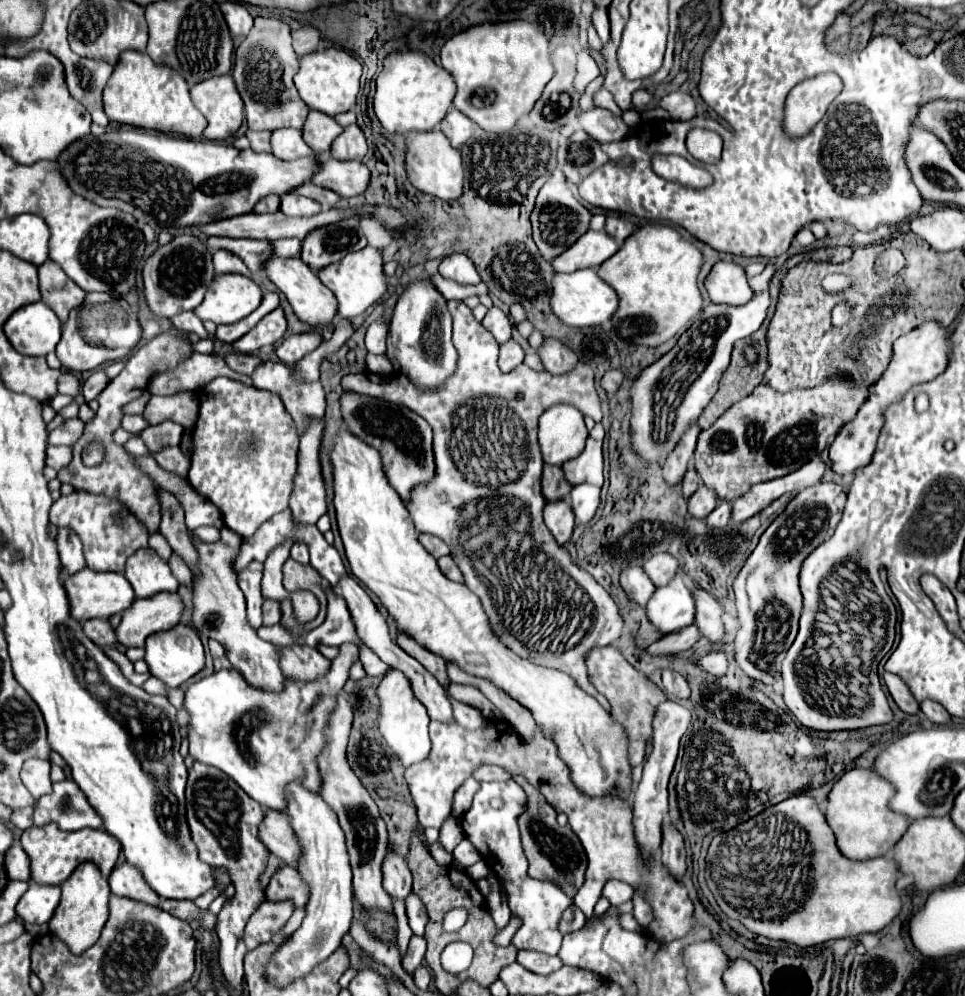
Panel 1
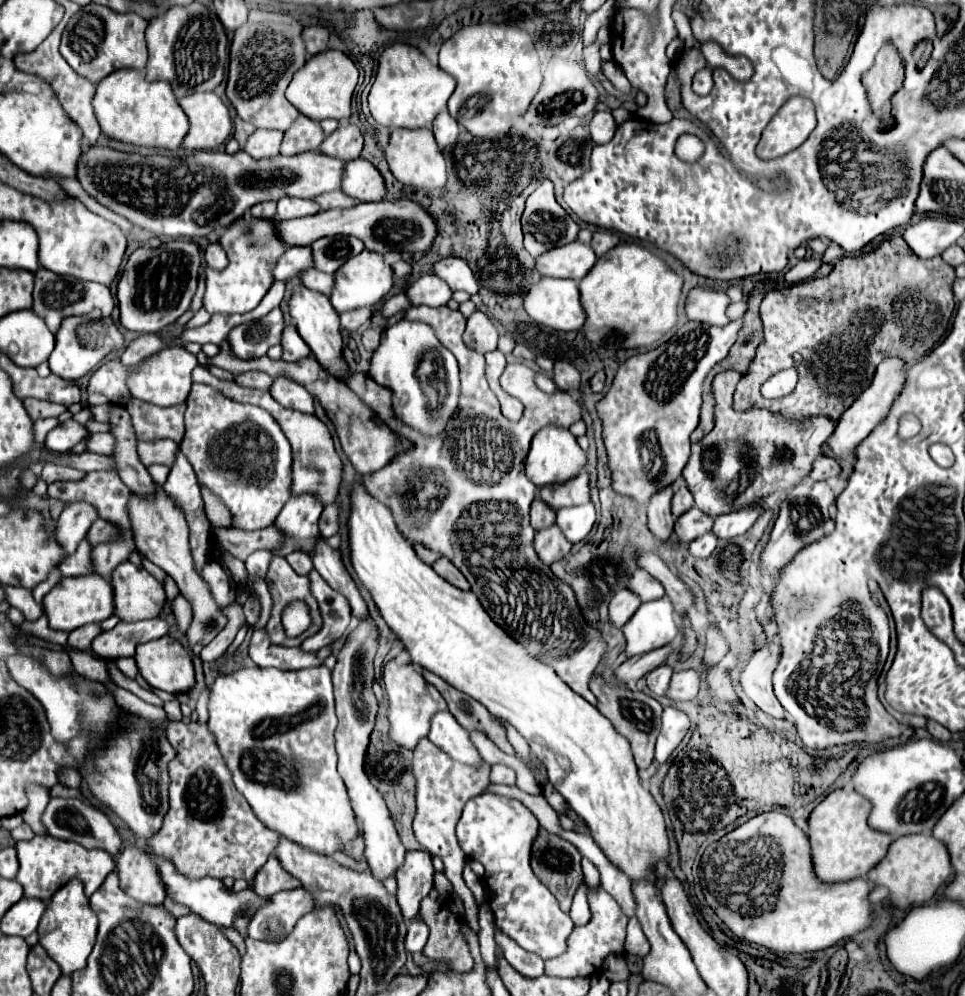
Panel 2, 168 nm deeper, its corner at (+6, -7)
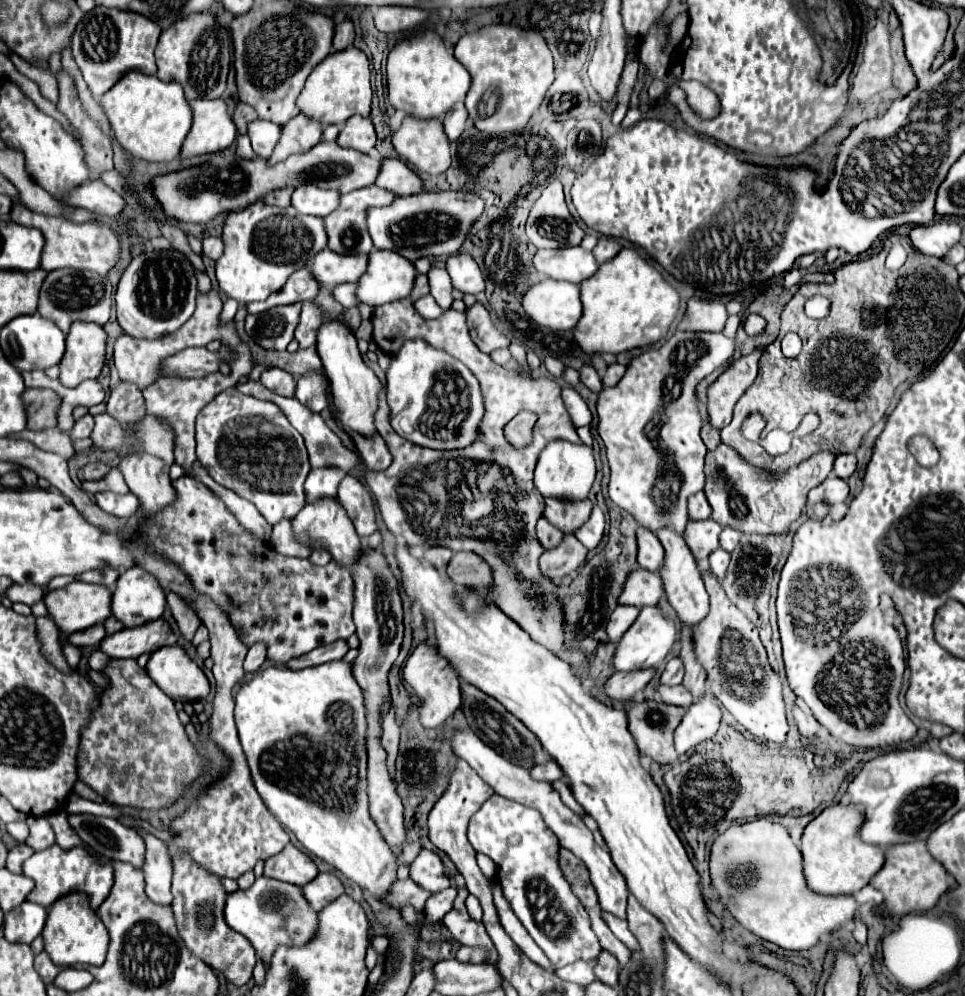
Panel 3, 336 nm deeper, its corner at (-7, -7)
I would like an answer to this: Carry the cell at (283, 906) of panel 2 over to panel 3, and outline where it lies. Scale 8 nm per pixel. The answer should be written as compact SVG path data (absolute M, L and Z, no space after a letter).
M318 873L318 877L302 887L304 897L308 903L316 909L322 911L328 903L332 903L336 897L344 893L342 881L334 873Z

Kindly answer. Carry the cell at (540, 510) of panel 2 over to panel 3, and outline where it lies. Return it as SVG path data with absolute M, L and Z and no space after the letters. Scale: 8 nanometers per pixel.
M544 517L536 525L536 535L538 535L538 541L540 541L542 549L554 549L562 541L562 537L564 537L562 531L556 529L554 525L550 525Z

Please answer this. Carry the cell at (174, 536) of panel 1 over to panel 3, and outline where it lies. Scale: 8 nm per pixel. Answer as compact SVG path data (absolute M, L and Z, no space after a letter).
M120 381L108 395L108 413L118 417L122 423L136 423L144 417L144 397L138 385Z

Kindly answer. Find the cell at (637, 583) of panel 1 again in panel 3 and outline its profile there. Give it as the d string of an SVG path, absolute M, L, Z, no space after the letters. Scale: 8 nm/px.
M618 605L614 609L614 613L610 615L610 621L606 623L606 635L610 637L610 641L620 641L622 635L628 631L628 627L634 623L634 619L638 617L638 609L630 607L630 605Z

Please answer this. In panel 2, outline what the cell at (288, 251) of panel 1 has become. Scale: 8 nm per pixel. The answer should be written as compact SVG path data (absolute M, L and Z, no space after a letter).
M305 269L305 273L301 273L299 279L303 281L305 287L309 287L313 291L321 291L325 295L329 295L329 291L333 287L333 275L319 273L317 269Z

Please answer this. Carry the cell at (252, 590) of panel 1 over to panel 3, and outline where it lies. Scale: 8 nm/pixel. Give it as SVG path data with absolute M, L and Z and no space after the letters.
M286 519L286 521L280 521L278 525L274 525L270 543L272 543L272 547L274 547L278 553L288 555L288 557L304 557L304 559L306 559L306 557L312 555L312 549L310 549L308 545L302 545L302 543L294 537L292 519Z

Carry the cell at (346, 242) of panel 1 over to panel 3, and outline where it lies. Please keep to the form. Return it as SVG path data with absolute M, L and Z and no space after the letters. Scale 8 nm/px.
M370 185L370 187L358 189L358 191L343 194L338 207L324 219L326 231L328 231L328 247L342 255L370 253L372 241L370 241L370 235L366 233L366 209L386 207L394 201L396 201L396 195L378 185Z

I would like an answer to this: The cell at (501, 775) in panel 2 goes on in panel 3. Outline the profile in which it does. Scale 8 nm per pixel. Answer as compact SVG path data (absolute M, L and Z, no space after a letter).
M548 761L544 765L536 765L530 773L532 773L534 779L538 779L538 781L550 781L550 783L562 777L562 769L558 769L556 761Z

